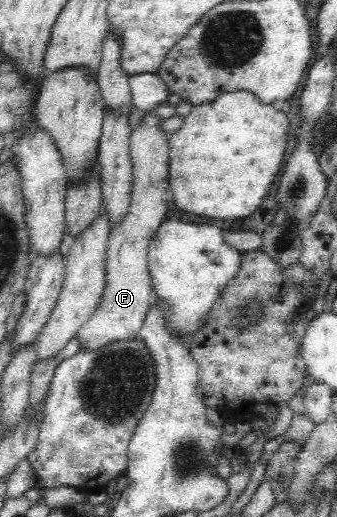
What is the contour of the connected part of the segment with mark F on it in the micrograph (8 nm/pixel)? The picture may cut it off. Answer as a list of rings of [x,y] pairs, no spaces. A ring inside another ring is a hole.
[[[151,112],[146,113],[142,122],[129,138],[129,154],[132,162],[132,186],[130,205],[123,222],[110,232],[105,248],[105,288],[100,303],[77,336],[80,351],[93,354],[107,345],[131,342],[138,338],[147,313],[150,311],[152,296],[148,271],[148,244],[160,224],[166,220],[168,201],[166,190],[167,160],[166,136],[157,129],[160,119]]]

